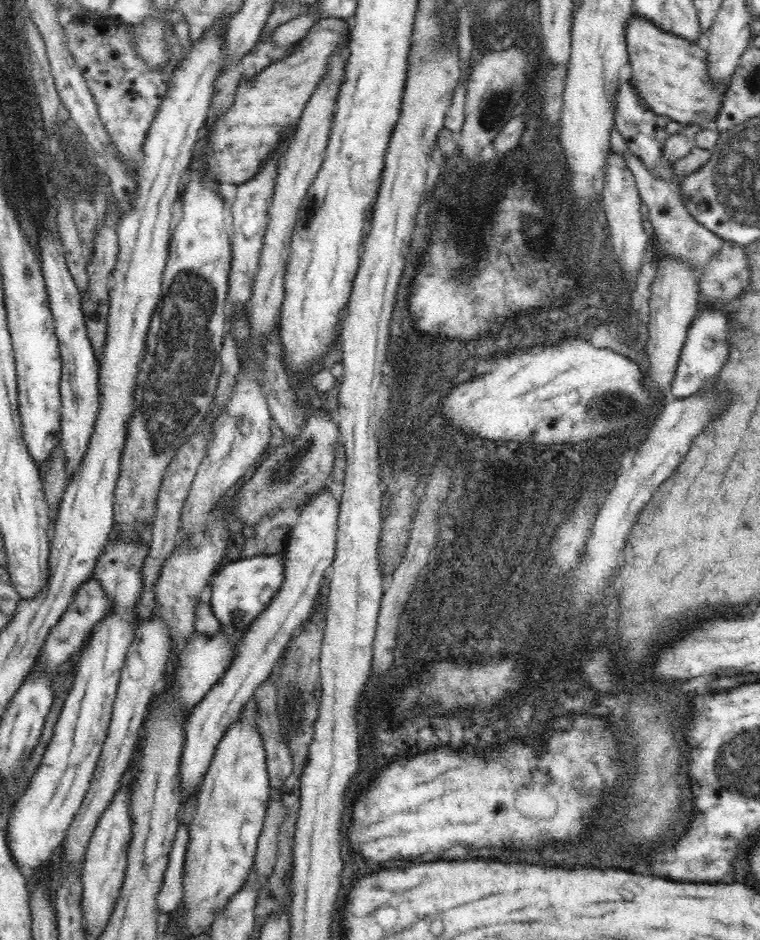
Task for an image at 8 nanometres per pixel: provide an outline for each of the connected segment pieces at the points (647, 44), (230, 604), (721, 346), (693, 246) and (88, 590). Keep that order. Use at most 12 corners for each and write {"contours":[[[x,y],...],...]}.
{"contours":[[[638,16],[631,83],[660,116],[715,122],[708,52]],[[283,553],[234,562],[213,575],[213,615],[247,630],[284,580]],[[704,306],[688,328],[672,394],[714,382],[728,358],[728,316]],[[694,147],[664,180],[627,148],[654,227],[656,258],[678,258],[699,273],[722,239],[685,207],[682,177],[708,162]],[[93,576],[82,583],[34,666],[57,673],[111,613]]]}

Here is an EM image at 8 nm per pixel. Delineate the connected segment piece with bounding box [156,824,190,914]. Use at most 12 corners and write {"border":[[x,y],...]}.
{"border":[[188,827],[172,842],[160,894],[159,913],[176,911],[184,892]]}

